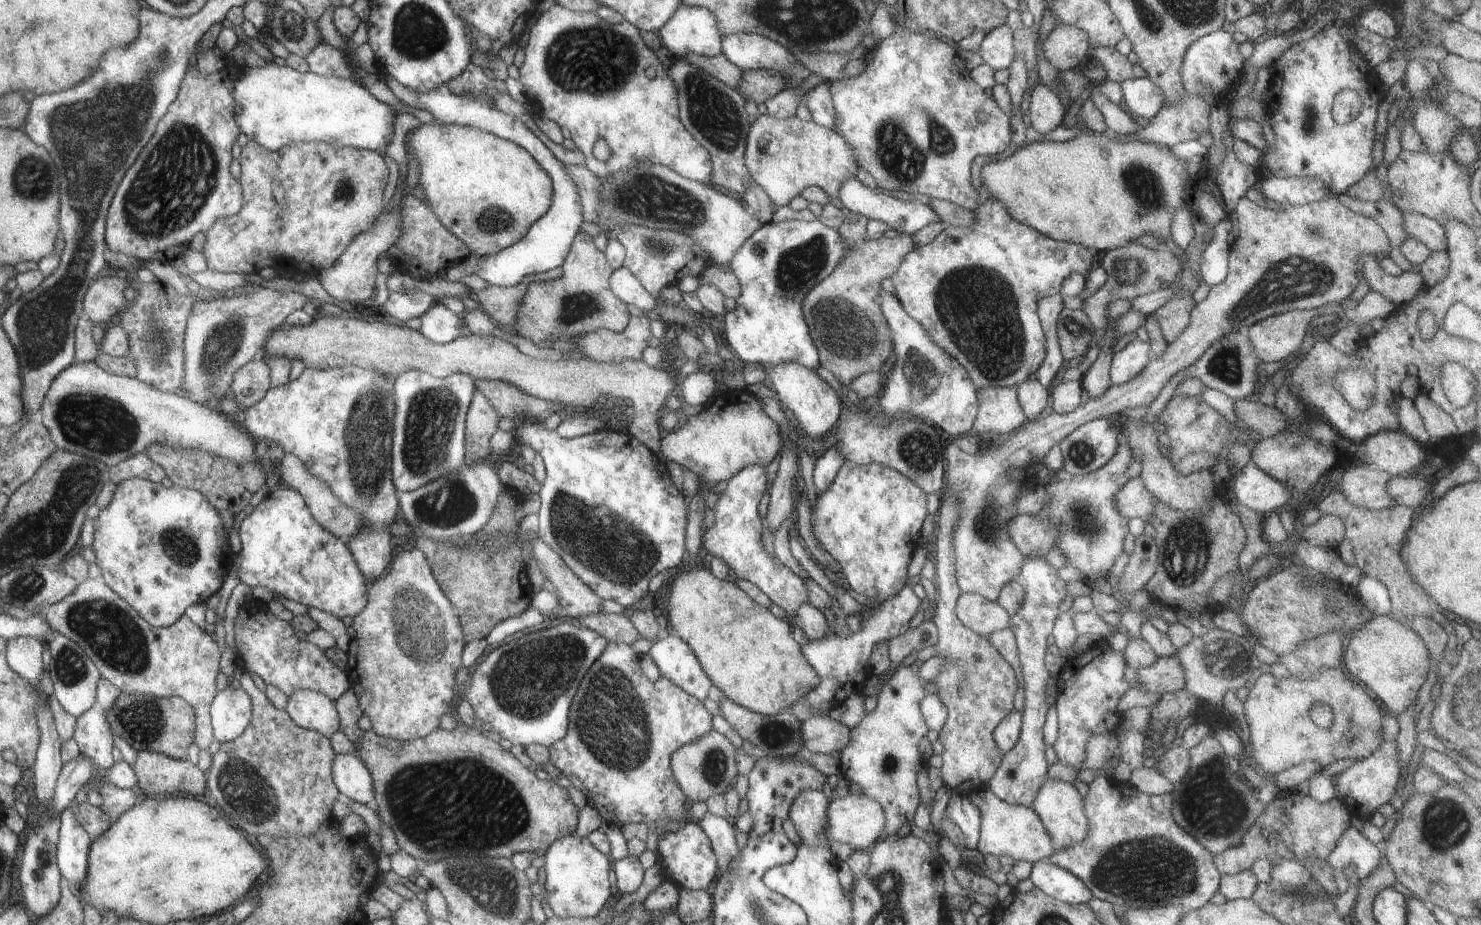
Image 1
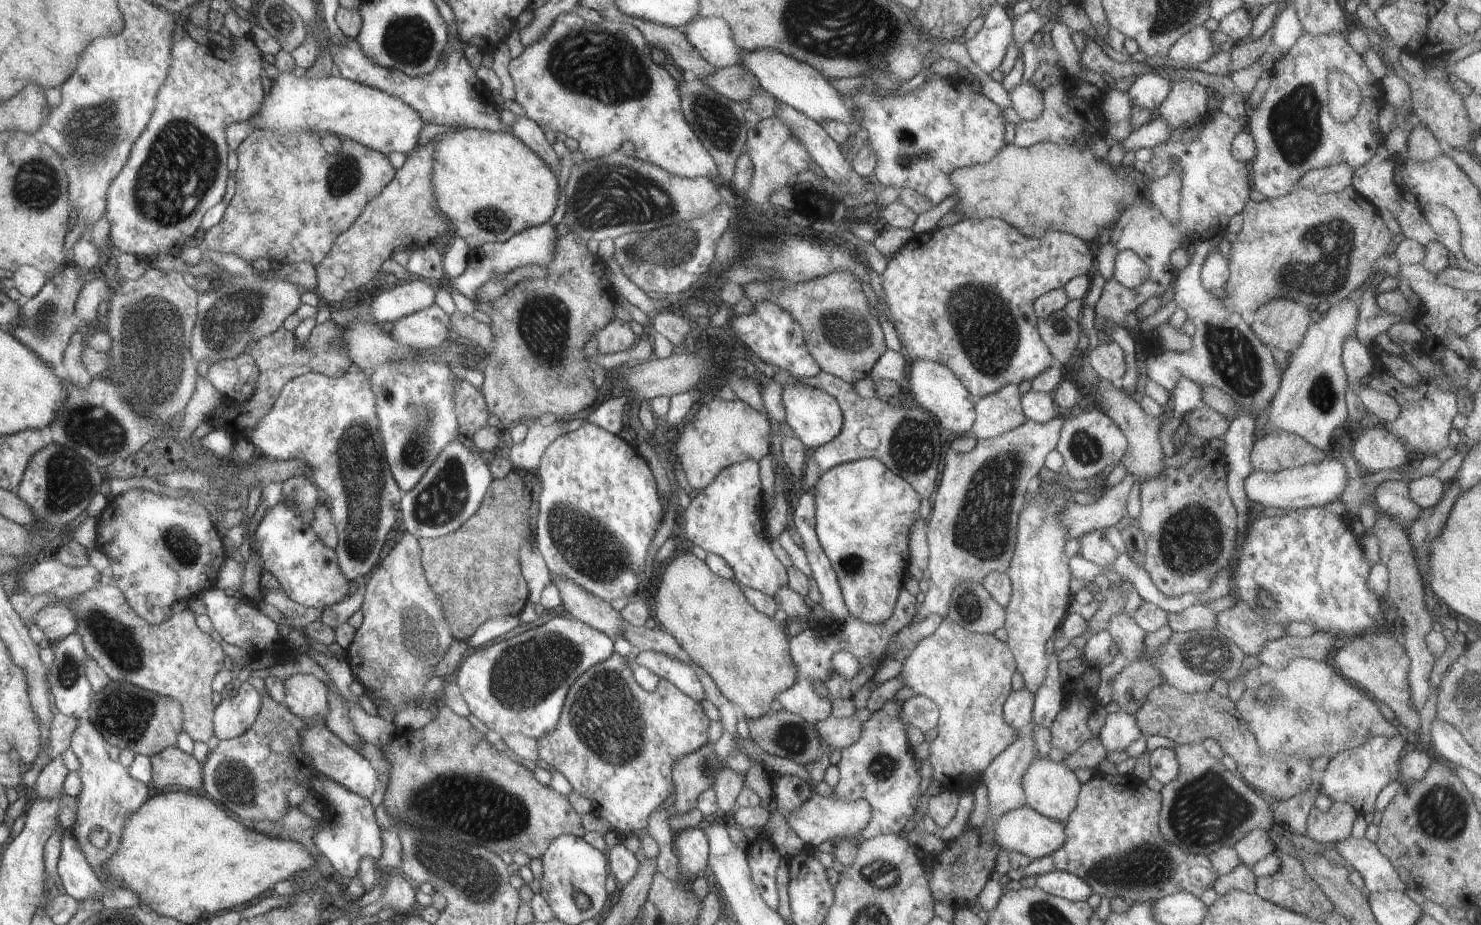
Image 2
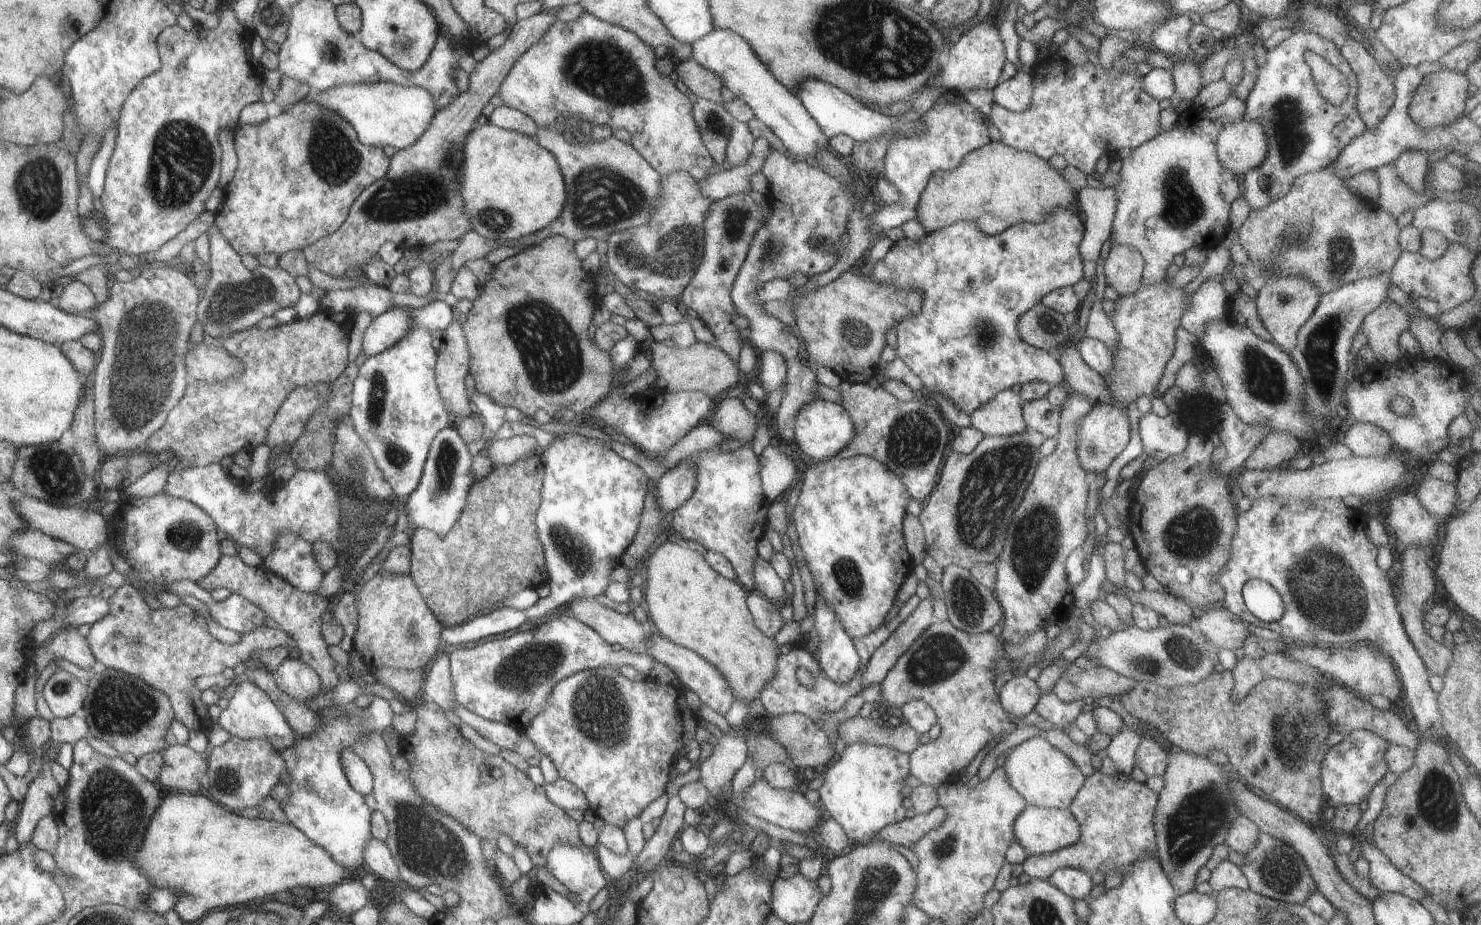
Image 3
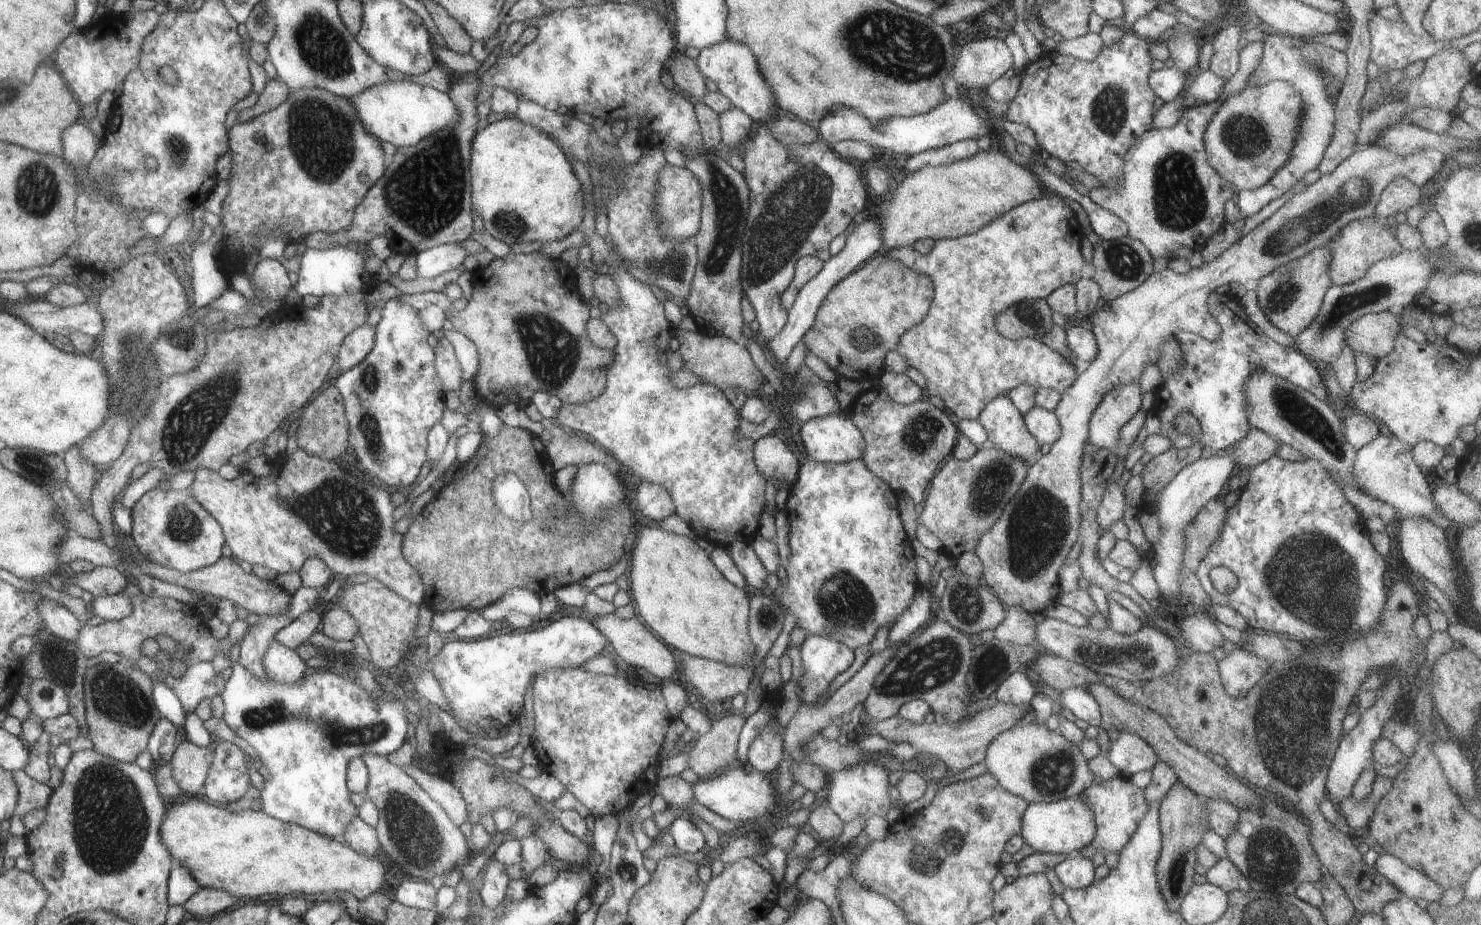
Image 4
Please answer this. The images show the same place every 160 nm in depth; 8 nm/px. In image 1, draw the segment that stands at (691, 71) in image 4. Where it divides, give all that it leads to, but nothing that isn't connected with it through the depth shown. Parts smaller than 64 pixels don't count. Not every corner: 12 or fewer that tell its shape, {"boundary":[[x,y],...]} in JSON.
{"boundary":[[744,71],[738,91],[765,103],[787,87],[782,73]]}

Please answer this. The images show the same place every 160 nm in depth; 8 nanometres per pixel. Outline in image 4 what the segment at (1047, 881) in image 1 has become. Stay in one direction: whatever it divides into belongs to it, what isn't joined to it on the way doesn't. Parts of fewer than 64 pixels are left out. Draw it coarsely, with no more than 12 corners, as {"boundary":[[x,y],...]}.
{"boundary":[[1070,853],[1053,871],[1071,889],[1095,881],[1092,861]]}

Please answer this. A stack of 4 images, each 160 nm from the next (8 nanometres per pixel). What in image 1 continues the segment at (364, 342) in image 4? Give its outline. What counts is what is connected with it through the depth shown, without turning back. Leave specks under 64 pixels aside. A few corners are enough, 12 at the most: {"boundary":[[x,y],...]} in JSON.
{"boundary":[[436,301],[419,331],[435,343],[462,334],[463,318]]}

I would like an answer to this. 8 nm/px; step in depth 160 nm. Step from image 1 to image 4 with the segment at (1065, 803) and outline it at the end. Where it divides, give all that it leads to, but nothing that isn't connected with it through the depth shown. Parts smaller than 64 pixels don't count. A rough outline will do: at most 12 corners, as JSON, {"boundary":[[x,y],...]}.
{"boundary":[[1044,724],[1001,732],[986,766],[1029,803],[1096,782],[1079,744]]}

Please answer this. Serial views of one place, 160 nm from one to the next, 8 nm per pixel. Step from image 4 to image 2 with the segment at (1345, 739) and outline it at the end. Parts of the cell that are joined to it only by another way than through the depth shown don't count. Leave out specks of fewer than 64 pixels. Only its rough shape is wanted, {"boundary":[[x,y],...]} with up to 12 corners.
{"boundary":[[1406,733],[1371,735],[1329,760],[1321,790],[1365,815],[1400,781]]}

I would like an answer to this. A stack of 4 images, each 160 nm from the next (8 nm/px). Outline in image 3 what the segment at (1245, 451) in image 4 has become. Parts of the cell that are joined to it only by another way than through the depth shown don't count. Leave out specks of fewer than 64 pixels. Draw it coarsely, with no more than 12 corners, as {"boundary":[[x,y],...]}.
{"boundary":[[1272,431],[1243,469],[1280,469],[1300,454],[1291,432]]}

